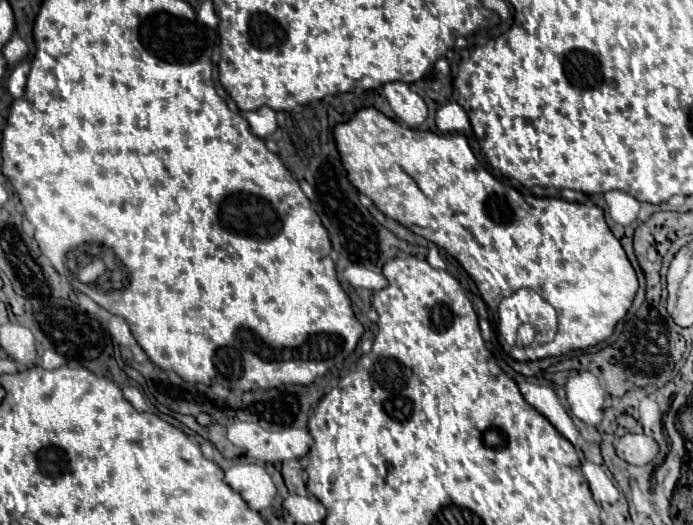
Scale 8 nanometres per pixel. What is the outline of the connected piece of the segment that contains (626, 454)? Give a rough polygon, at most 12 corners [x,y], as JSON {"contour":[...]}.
{"contour":[[628,432],[616,442],[622,460],[640,466],[654,460],[652,436]]}

